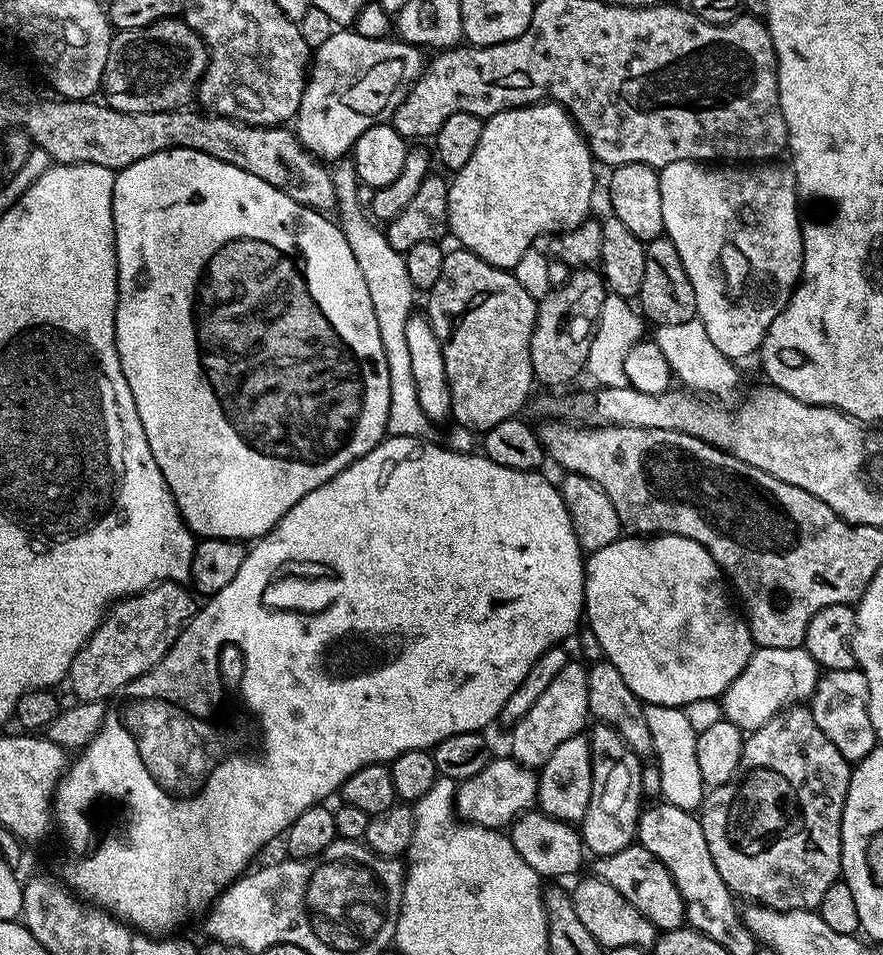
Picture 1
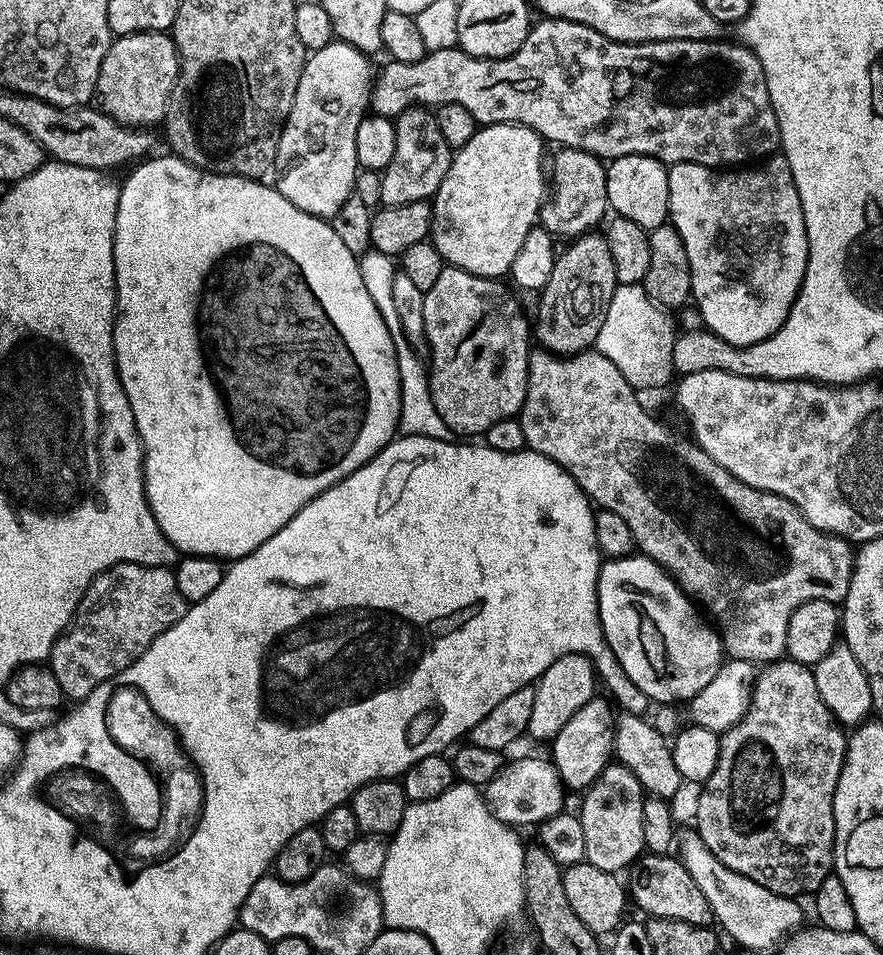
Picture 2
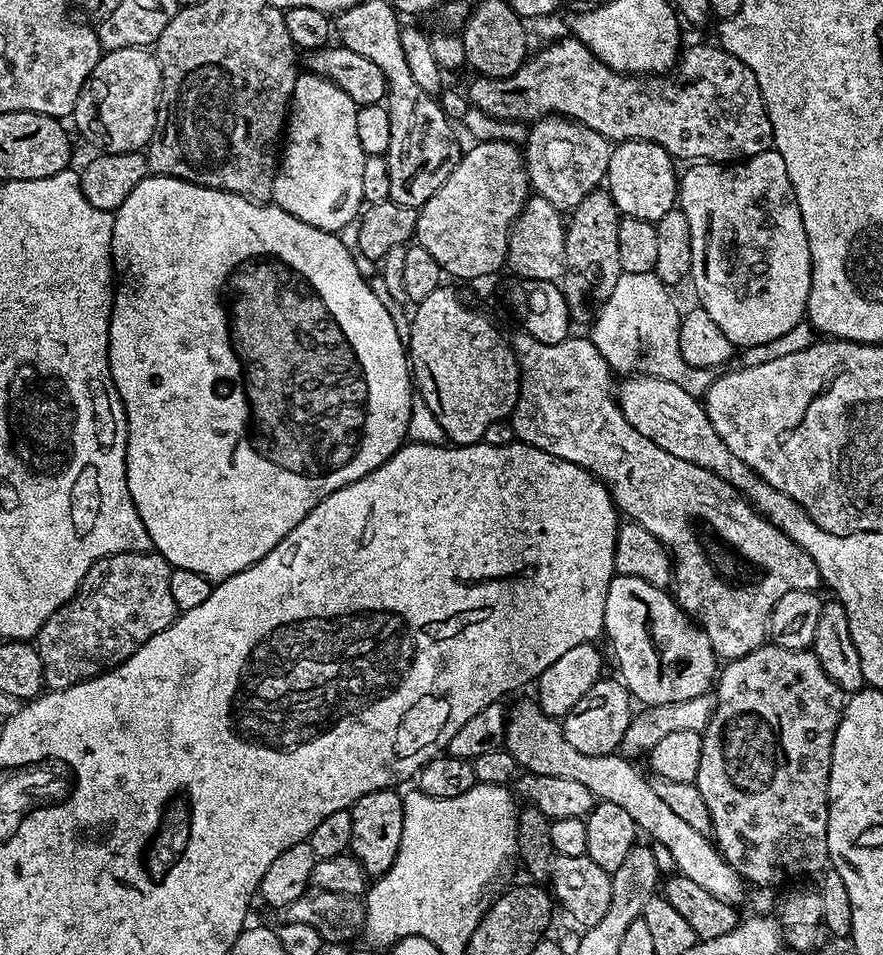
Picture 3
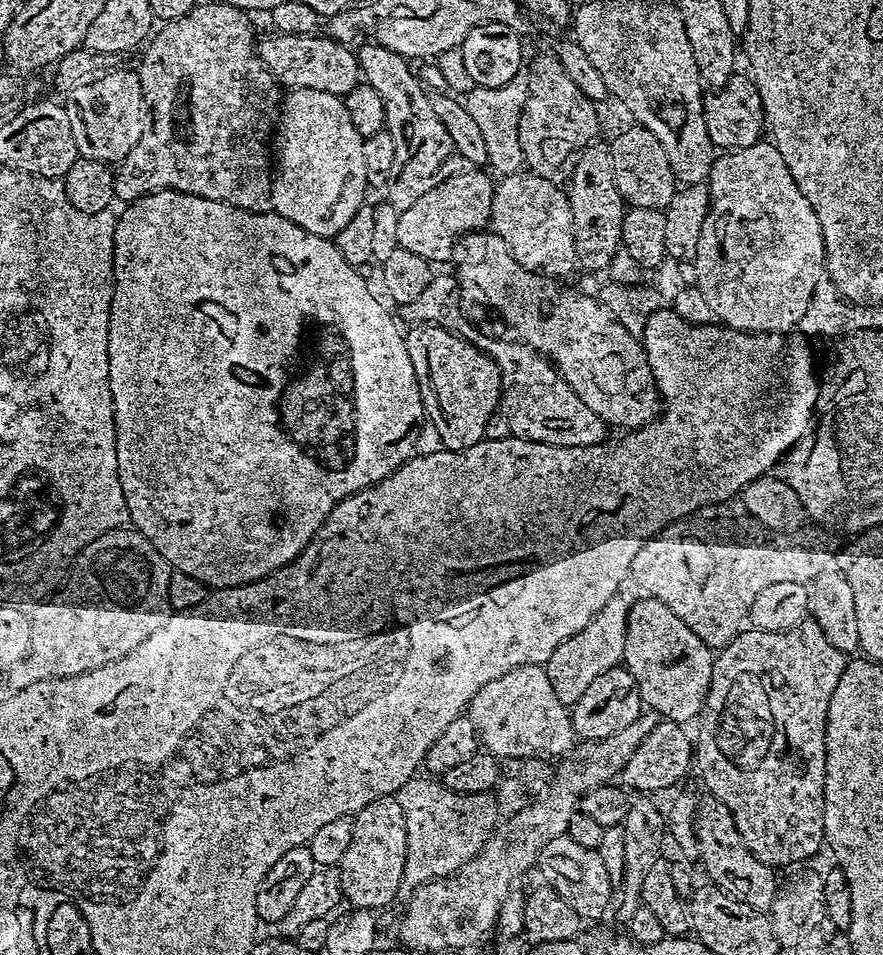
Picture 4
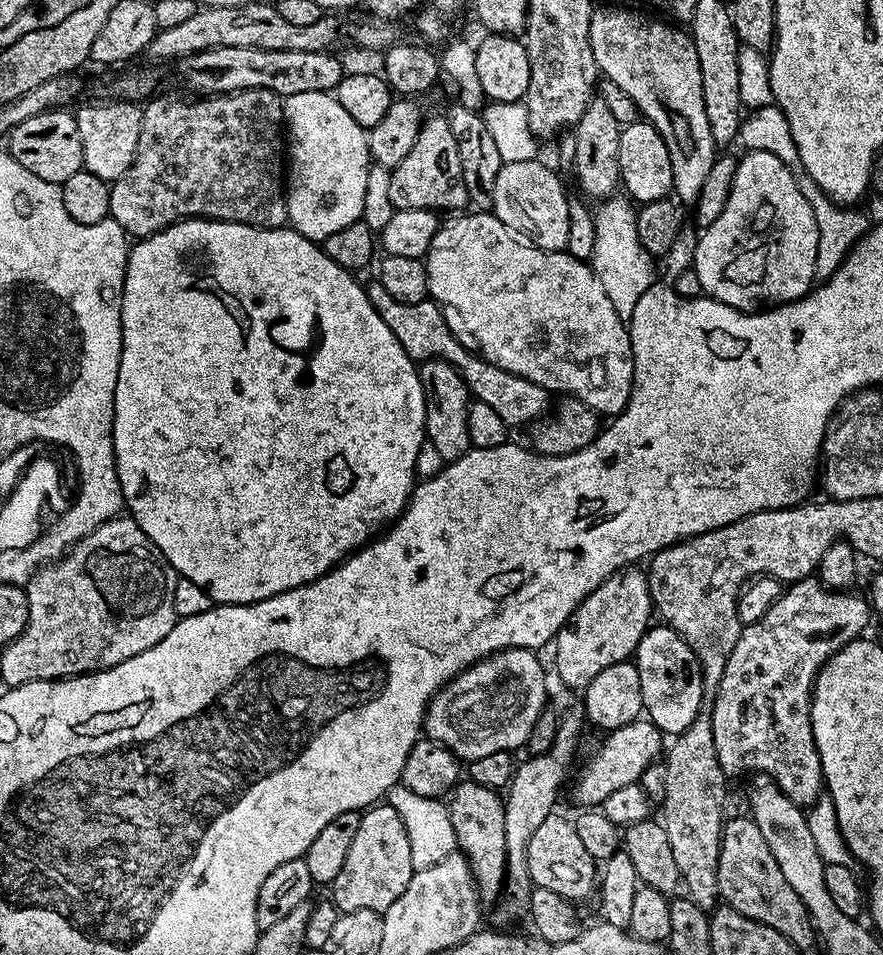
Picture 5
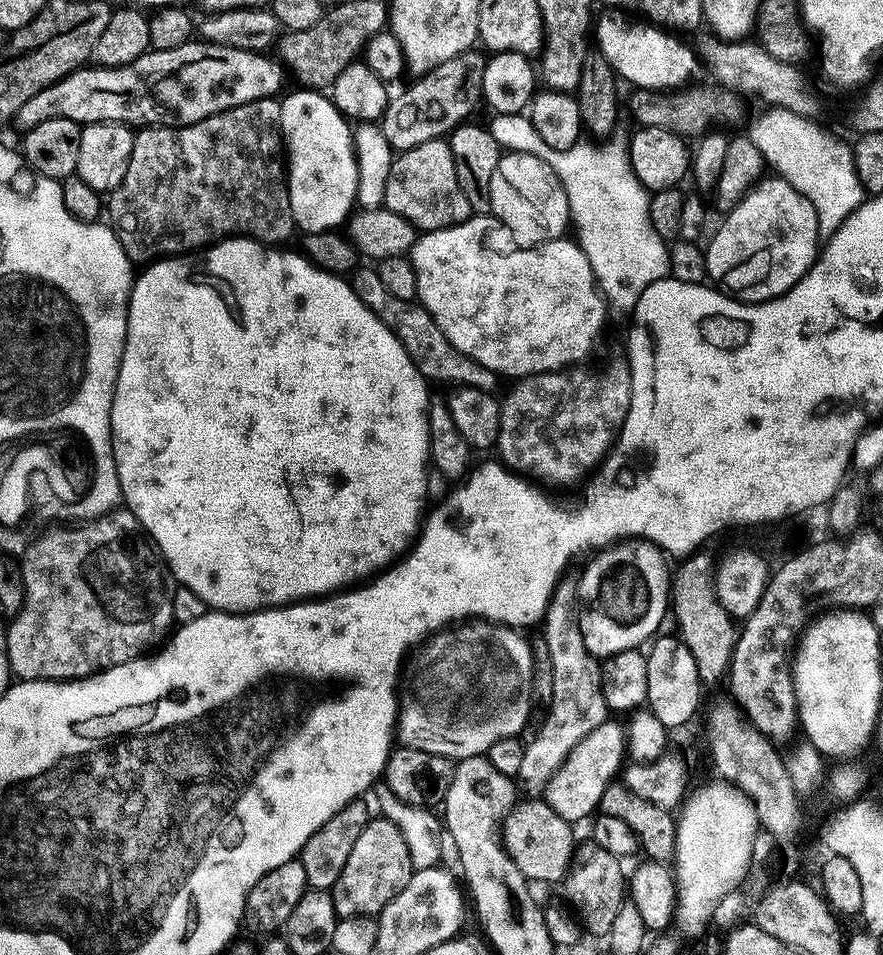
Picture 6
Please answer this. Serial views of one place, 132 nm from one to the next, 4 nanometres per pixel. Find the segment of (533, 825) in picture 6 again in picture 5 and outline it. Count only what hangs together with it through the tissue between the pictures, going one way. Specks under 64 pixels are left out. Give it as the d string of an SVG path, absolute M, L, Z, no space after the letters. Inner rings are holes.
M553 814L534 830L534 838L530 838L530 846L526 850L528 873L533 885L537 888L552 890L562 898L579 902L588 895L593 895L598 884L598 864L590 858L586 846L578 839L578 830L571 819Z

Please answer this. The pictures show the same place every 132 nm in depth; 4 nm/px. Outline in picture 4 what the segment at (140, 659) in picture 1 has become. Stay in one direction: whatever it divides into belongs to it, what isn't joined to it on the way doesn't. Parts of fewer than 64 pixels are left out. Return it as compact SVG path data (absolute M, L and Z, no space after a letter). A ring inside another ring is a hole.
M131 526L116 528L90 542L90 546L86 546L76 557L76 563L63 589L64 596L45 599L35 605L36 609L31 609L30 650L17 668L7 672L9 689L20 692L34 682L81 676L112 664L115 660L126 658L134 650L138 650L138 646L142 646L142 642L146 642L150 634L158 634L158 630L168 624L168 617L172 612L168 601L172 573L173 569L163 554Z

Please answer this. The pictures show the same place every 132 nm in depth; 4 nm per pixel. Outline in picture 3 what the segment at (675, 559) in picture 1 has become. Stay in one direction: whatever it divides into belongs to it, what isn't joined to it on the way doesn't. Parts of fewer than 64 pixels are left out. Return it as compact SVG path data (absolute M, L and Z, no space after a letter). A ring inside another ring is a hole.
M613 575L606 594L603 635L606 640L608 636L612 643L612 652L620 667L619 679L641 705L676 703L698 698L707 693L717 679L718 657L712 649L710 638L706 638L699 624L676 605L675 599L665 589L642 578Z

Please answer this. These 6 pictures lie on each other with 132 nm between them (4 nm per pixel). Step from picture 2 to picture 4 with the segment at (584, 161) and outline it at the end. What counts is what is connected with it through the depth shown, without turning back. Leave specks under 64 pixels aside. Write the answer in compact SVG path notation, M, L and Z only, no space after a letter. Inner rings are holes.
M555 62L549 64L529 63L526 73L529 78L529 92L526 98L524 112L518 122L518 140L521 143L524 164L527 171L535 176L541 176L547 180L564 182L571 177L572 168L576 165L576 158L597 139L600 132L600 116L596 113L597 105L574 82L570 82L570 74L562 70L562 66Z

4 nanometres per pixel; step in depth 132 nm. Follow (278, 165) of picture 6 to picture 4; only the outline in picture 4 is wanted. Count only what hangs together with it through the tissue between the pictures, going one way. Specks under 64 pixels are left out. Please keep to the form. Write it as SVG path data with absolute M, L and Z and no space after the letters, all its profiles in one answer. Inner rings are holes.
M226 2L212 4L209 8L197 7L186 18L182 18L176 25L176 33L168 44L168 49L160 56L156 69L152 72L152 84L147 85L146 91L150 101L150 131L143 144L139 144L128 159L123 161L118 175L115 177L117 201L128 200L135 202L151 195L152 192L181 192L198 198L206 198L214 202L228 204L232 208L241 208L244 212L267 212L272 208L272 185L274 183L274 133L278 128L280 110L282 107L282 88L277 84L272 72L264 63L258 51L258 40L252 33L253 17L243 8L235 8Z

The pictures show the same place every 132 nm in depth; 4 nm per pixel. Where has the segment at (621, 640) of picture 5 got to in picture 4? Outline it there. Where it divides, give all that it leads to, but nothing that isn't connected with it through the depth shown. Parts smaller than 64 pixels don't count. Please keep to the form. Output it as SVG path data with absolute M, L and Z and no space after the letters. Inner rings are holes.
M617 598L606 602L590 622L578 634L566 638L554 654L550 654L546 665L548 681L552 687L552 693L558 698L558 702L565 706L571 706L586 694L586 686L598 678L598 674L606 674L606 670L617 667L624 659L624 638L626 636L626 622L628 621L629 601Z

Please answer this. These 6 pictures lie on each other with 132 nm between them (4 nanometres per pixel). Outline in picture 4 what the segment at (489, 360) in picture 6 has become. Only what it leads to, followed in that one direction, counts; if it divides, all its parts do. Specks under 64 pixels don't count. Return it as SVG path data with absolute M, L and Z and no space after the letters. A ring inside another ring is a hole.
M481 230L481 231L478 231L478 232L473 232L473 233L471 233L471 235L469 235L469 236L468 236L468 237L467 237L467 240L466 240L466 243L465 243L465 244L464 244L464 245L463 245L463 247L461 247L461 248L460 248L460 249L459 249L459 252L458 252L458 260L459 260L459 256L460 256L460 272L459 272L459 271L458 271L458 276L459 276L459 279L460 279L460 280L461 280L461 281L463 281L463 283L464 283L464 284L465 284L465 285L468 285L468 284L473 284L473 286L474 286L474 287L476 287L476 288L477 288L477 290L478 290L478 291L480 291L480 292L481 292L481 294L482 294L482 295L484 295L484 300L485 300L485 302L486 302L486 303L488 303L488 304L489 304L489 306L490 306L490 307L492 307L492 308L493 308L493 310L494 310L494 311L496 311L496 312L497 312L497 314L498 314L498 315L500 315L500 316L501 316L501 318L502 318L502 319L504 319L504 320L505 320L505 322L506 322L506 323L508 323L508 324L509 324L509 326L510 326L510 327L512 327L512 328L513 328L513 330L514 330L514 331L516 331L516 332L513 332L513 333L514 333L514 336L515 336L515 339L517 339L517 340L519 340L519 341L521 341L521 342L523 342L523 343L526 343L526 344L528 344L528 345L529 345L529 346L530 346L530 347L531 347L531 348L532 348L532 351L534 351L534 352L539 352L539 353L540 353L540 355L541 355L541 356L545 356L545 358L547 358L547 359L548 359L548 360L549 360L549 362L550 362L550 363L552 363L552 364L553 364L553 365L554 365L554 366L555 366L555 367L556 367L556 368L559 368L559 369L560 369L560 377L561 377L561 378L562 378L562 379L564 379L564 381L566 381L566 382L567 382L567 383L568 383L568 385L569 385L569 386L570 386L570 390L574 390L574 394L576 394L576 395L577 395L577 396L578 396L578 398L582 398L582 399L583 399L583 400L584 400L584 401L585 401L585 402L586 402L586 406L590 406L590 407L591 407L591 408L592 408L592 409L593 409L593 410L594 410L594 414L598 414L598 418L602 418L602 419L603 419L603 420L604 420L604 423L605 423L605 424L607 424L607 425L609 425L609 426L615 426L615 424L617 424L617 426L618 426L618 427L620 427L620 428L624 428L624 429L620 429L620 430L632 430L632 429L638 429L638 428L641 428L641 426L643 426L643 425L642 425L642 424L641 424L641 423L640 423L640 416L636 416L636 412L632 412L632 404L628 404L628 412L616 412L616 400L620 400L620 396L632 396L632 400L636 400L636 408L644 408L644 404L648 404L648 408L652 408L652 404L662 404L662 401L661 401L661 399L660 399L660 391L658 391L658 390L657 390L657 388L656 388L656 383L655 383L655 382L654 382L654 378L653 378L653 377L652 377L652 371L651 371L651 370L650 370L650 366L649 366L649 365L648 365L648 359L647 359L647 358L646 358L646 354L645 354L645 353L644 353L644 345L643 345L643 343L641 343L641 341L640 341L640 340L639 340L639 339L637 339L637 337L636 337L636 336L635 336L635 335L632 335L632 333L631 333L631 332L630 332L630 330L626 330L626 327L624 327L624 326L622 326L622 323L621 323L621 322L618 322L618 321L616 321L616 320L615 320L615 318L614 318L614 314L612 314L612 313L611 313L611 312L610 312L610 310L608 310L608 309L607 309L607 308L606 308L606 307L604 307L604 306L603 306L603 304L601 304L601 303L600 303L600 301L599 301L599 299L597 299L597 297L596 297L596 296L595 296L595 295L592 295L592 296L583 296L583 294L582 294L582 293L580 293L580 292L560 292L560 293L558 293L558 294L557 294L557 296L556 296L556 288L555 288L555 286L554 286L554 285L552 285L552 284L555 284L555 283L553 283L553 281L552 281L552 280L551 280L551 279L549 279L549 277L547 277L547 276L541 276L541 275L539 275L539 274L537 274L537 273L534 273L534 272L531 272L531 271L530 271L530 270L526 270L526 269L525 269L525 268L524 268L524 267L523 267L523 266L521 266L521 265L520 265L520 263L518 263L518 261L516 261L516 260L515 260L515 259L514 259L514 258L513 258L513 257L512 257L512 255L511 255L511 254L510 254L510 250L509 250L509 249L508 249L508 247L507 247L507 246L506 246L506 242L502 242L502 238L501 238L501 237L500 237L500 236L497 236L497 235L496 235L496 233L495 233L495 232L493 232L493 231L491 231L491 230ZM555 296L556 296L556 304L552 304L552 305L550 305L550 306L549 306L549 308L548 308L548 313L544 313L544 307L546 307L546 306L547 306L547 304L548 304L548 303L550 303L550 302L551 302L551 300L552 300L552 299L554 299L554 298L555 298Z

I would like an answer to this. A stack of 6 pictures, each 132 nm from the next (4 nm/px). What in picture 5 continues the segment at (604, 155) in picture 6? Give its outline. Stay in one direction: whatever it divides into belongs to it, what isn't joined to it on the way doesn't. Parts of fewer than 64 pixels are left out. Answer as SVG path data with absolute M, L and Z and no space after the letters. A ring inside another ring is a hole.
M625 198L605 199L597 208L594 222L594 244L590 263L614 310L625 320L631 319L638 299L656 282L655 259L638 241L635 207Z

